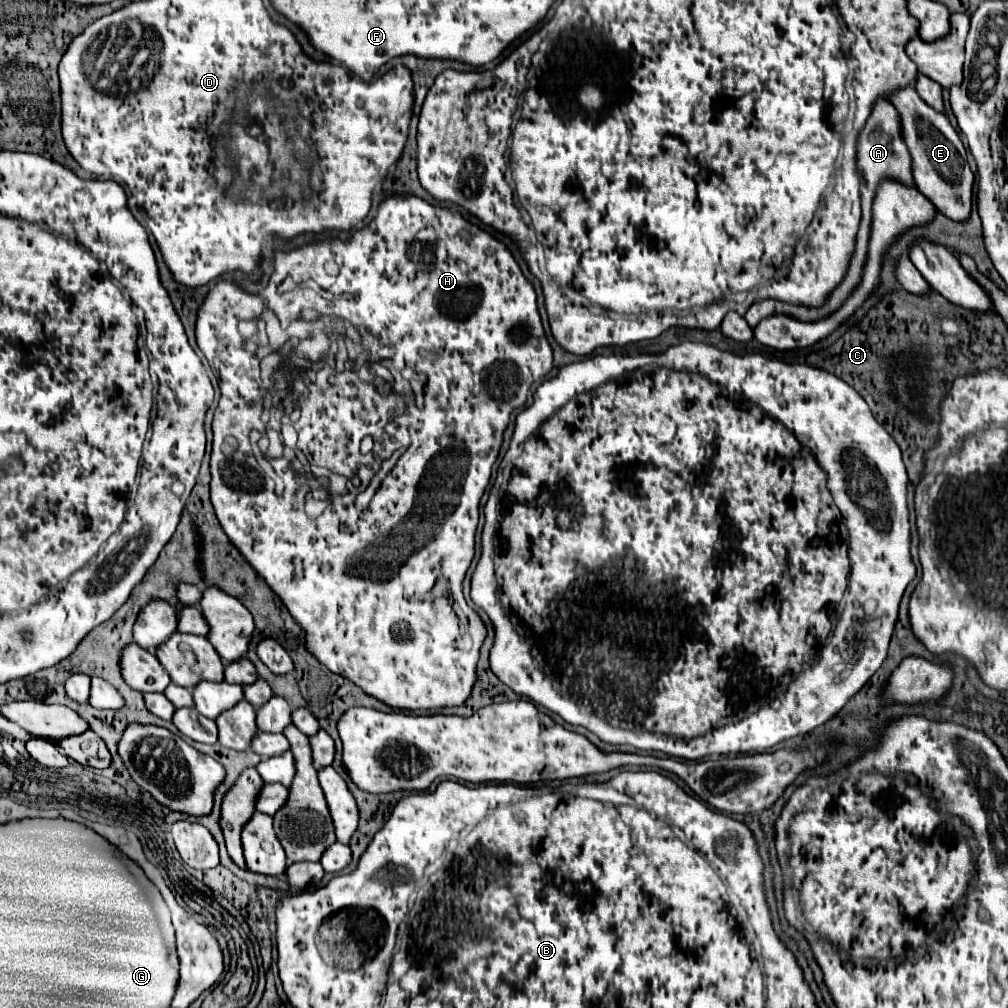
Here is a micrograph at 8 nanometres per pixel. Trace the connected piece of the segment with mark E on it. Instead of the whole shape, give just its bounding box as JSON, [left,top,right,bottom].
[885,86,973,220]

